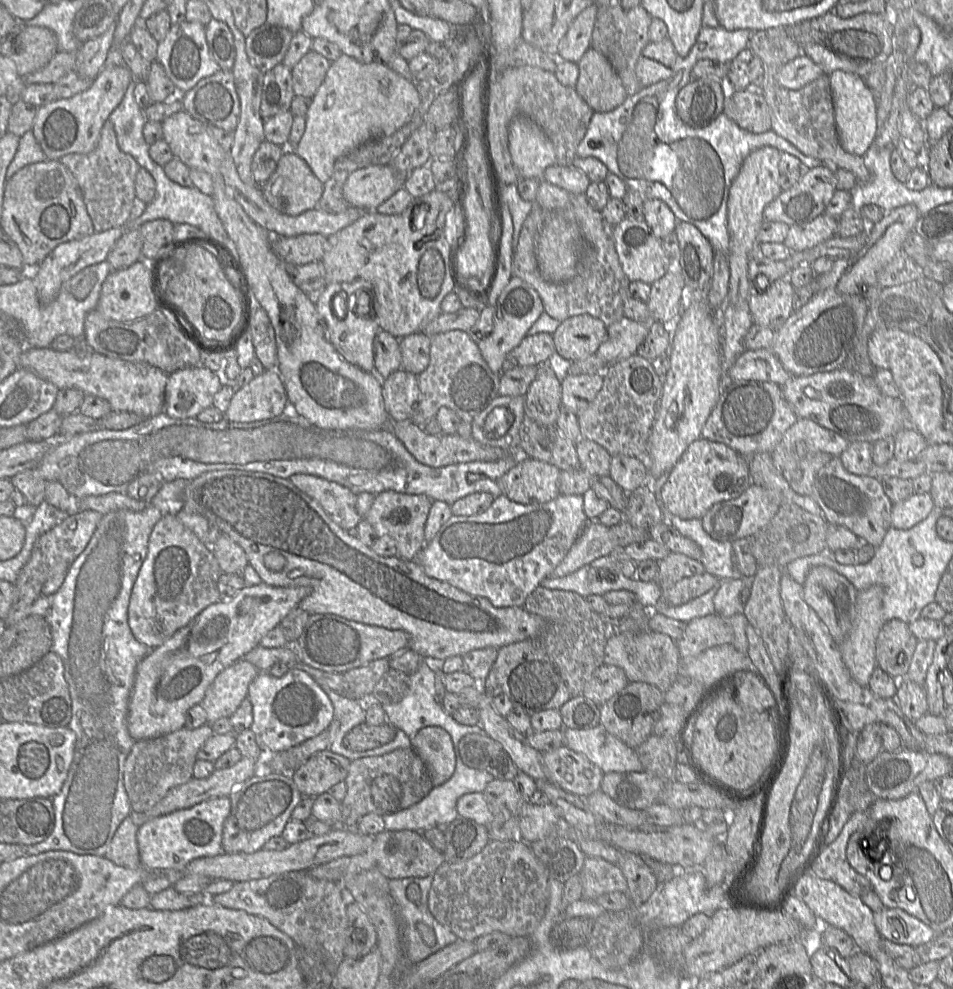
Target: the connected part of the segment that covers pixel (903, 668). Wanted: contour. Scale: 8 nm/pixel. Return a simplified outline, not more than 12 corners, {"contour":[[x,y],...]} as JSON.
{"contour":[[887,620],[876,639],[877,665],[904,679],[918,639]]}

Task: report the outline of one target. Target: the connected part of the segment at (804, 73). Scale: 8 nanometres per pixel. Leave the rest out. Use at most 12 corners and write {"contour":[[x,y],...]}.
{"contour":[[805,54],[786,63],[778,83],[797,90],[824,71]]}

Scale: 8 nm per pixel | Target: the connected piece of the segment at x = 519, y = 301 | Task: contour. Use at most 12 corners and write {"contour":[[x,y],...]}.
{"contour":[[512,276],[492,332],[477,344],[493,373],[543,312],[537,291]]}

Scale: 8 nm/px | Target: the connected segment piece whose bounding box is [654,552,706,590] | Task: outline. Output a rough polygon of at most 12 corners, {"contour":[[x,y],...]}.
{"contour":[[670,552],[654,581],[662,590],[706,572],[699,560]]}

